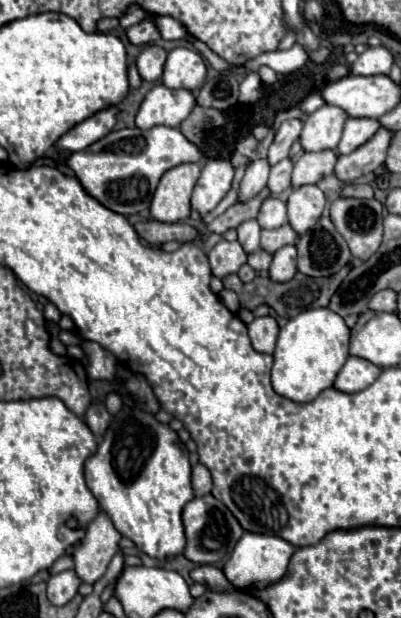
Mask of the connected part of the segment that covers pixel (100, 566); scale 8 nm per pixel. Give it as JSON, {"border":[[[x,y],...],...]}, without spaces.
{"border":[[[100,512],[92,520],[92,524],[88,524],[86,536],[76,544],[76,576],[86,584],[98,582],[104,576],[112,556],[118,552],[120,538],[122,534],[114,528],[112,520],[104,512]]]}

